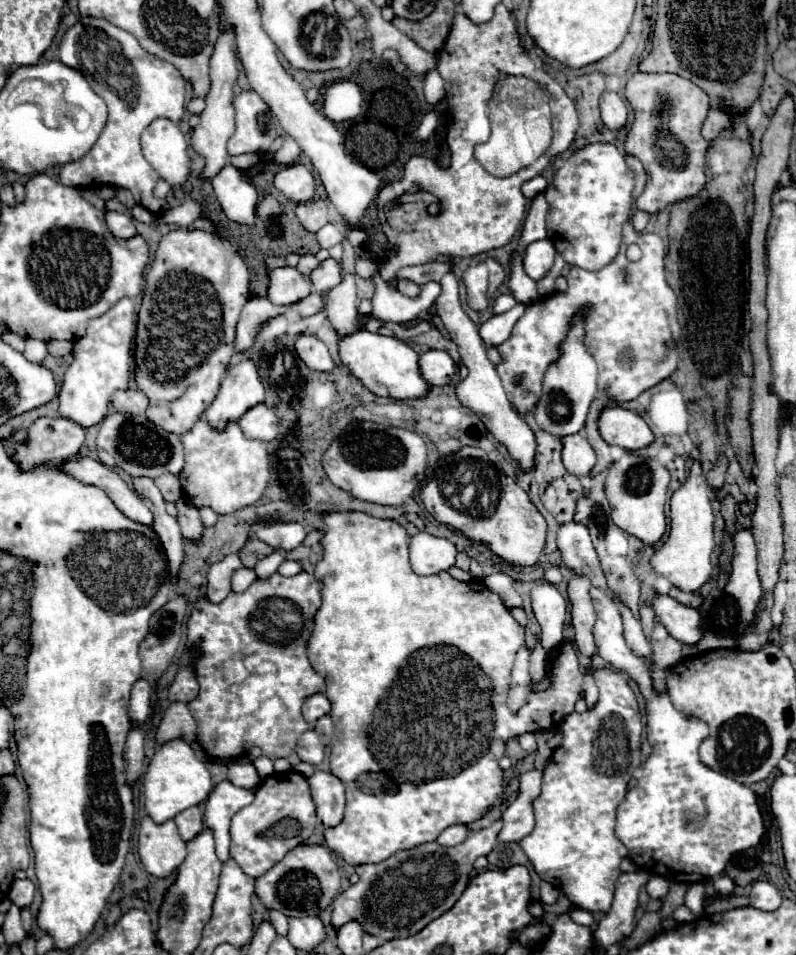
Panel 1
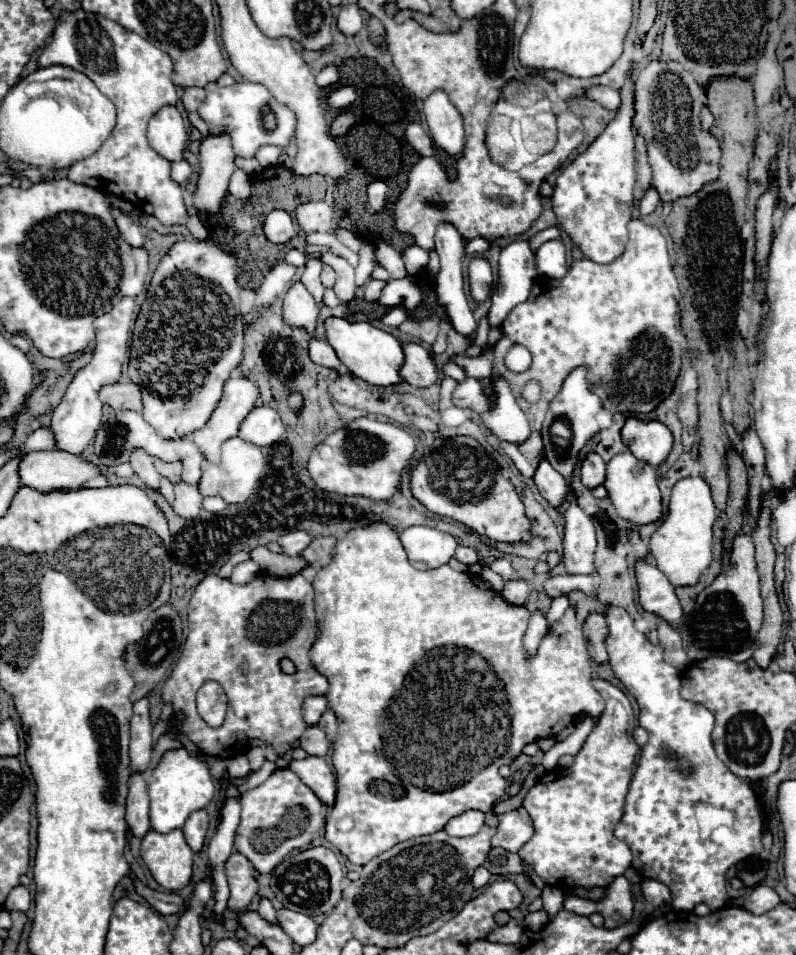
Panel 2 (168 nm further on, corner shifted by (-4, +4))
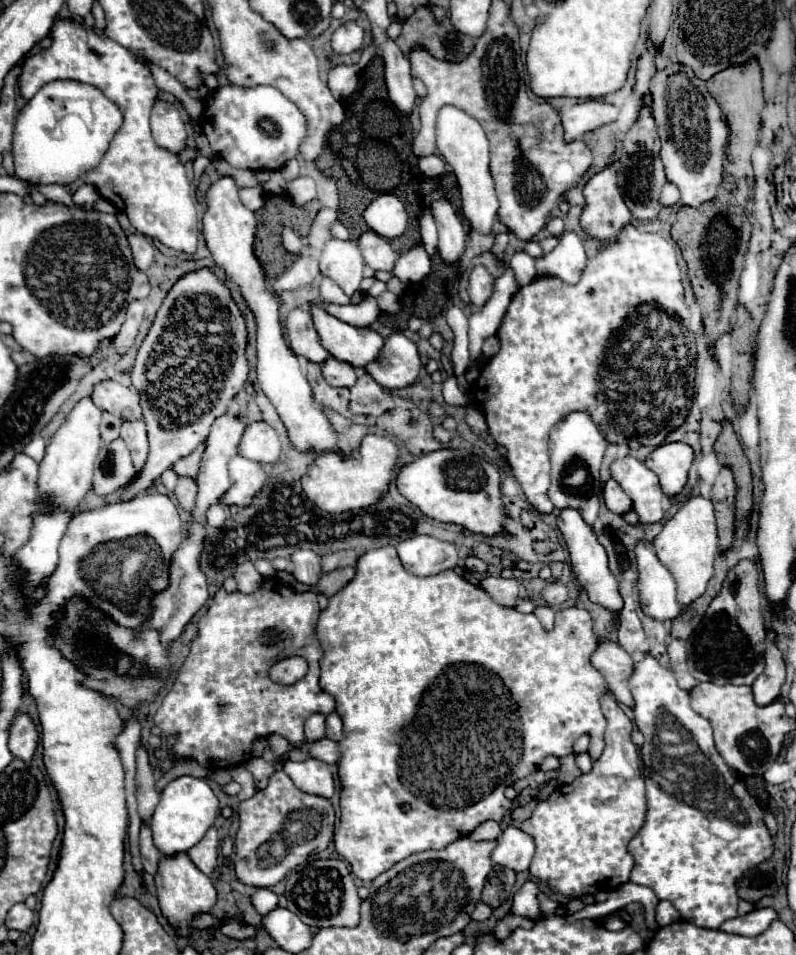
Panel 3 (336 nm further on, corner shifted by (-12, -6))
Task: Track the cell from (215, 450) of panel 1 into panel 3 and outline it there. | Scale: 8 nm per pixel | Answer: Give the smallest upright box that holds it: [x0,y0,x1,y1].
[220,456,266,506]

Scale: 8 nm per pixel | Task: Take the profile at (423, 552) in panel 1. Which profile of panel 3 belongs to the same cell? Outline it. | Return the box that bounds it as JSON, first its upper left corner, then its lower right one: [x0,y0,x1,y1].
[396,536,458,576]

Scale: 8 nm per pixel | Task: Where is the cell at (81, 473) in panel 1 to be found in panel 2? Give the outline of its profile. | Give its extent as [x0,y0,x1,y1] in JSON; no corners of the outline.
[18,450,108,492]

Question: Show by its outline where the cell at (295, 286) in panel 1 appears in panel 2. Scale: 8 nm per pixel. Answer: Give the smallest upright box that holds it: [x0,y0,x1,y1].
[282,282,320,334]

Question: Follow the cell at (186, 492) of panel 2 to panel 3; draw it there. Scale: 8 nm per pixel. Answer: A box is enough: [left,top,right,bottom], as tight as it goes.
[174,478,198,512]

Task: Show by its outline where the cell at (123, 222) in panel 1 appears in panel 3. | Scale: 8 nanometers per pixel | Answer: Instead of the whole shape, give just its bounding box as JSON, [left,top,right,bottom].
[128,234,154,270]

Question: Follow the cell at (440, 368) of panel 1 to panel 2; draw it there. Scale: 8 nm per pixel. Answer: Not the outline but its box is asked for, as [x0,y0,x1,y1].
[400,342,438,388]

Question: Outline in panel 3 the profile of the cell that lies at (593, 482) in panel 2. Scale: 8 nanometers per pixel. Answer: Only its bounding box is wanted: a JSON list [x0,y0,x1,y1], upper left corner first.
[602,478,632,514]

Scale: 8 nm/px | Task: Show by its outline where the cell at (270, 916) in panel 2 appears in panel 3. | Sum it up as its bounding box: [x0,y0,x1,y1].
[252,888,278,916]

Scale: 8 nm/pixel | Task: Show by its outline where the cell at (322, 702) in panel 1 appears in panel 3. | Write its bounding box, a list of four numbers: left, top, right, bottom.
[304,714,324,742]

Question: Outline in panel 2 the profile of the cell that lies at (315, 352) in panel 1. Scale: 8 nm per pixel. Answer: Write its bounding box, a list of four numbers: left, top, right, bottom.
[308,338,340,370]

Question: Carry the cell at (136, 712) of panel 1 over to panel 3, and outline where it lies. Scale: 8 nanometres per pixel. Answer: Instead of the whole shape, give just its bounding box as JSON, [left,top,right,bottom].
[136,744,160,818]

